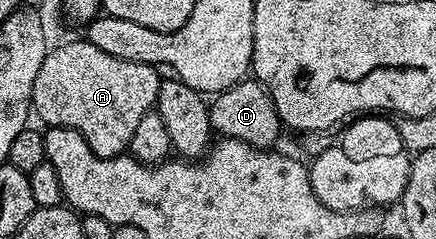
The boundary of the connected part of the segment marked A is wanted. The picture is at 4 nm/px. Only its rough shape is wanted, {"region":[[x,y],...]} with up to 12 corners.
{"region":[[84,39],[50,48],[32,112],[128,150],[162,74]]}

